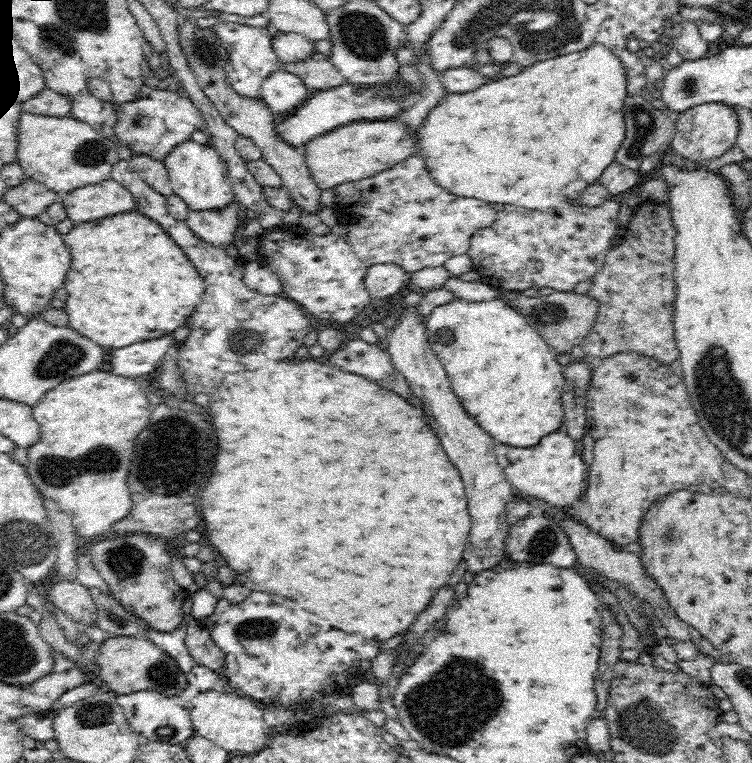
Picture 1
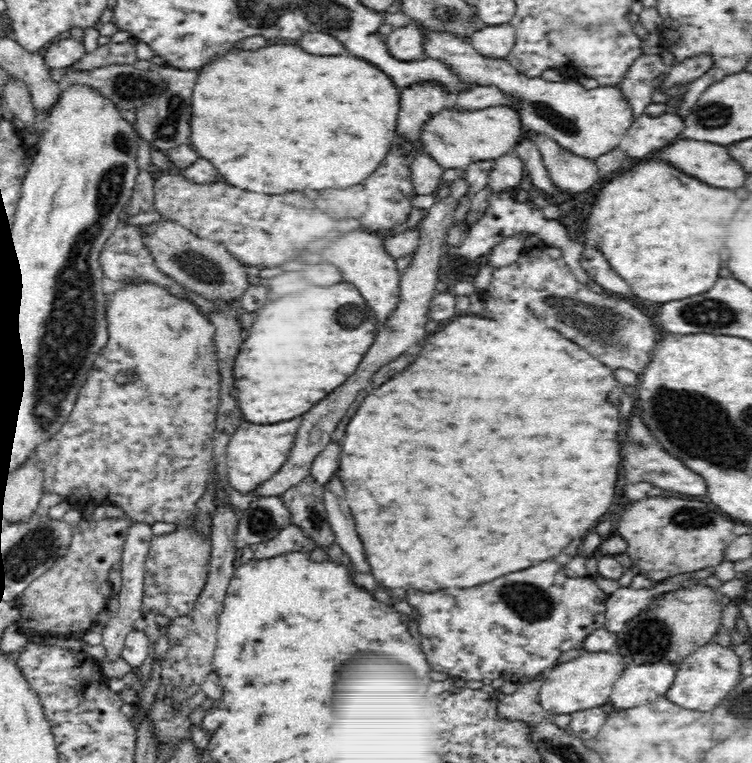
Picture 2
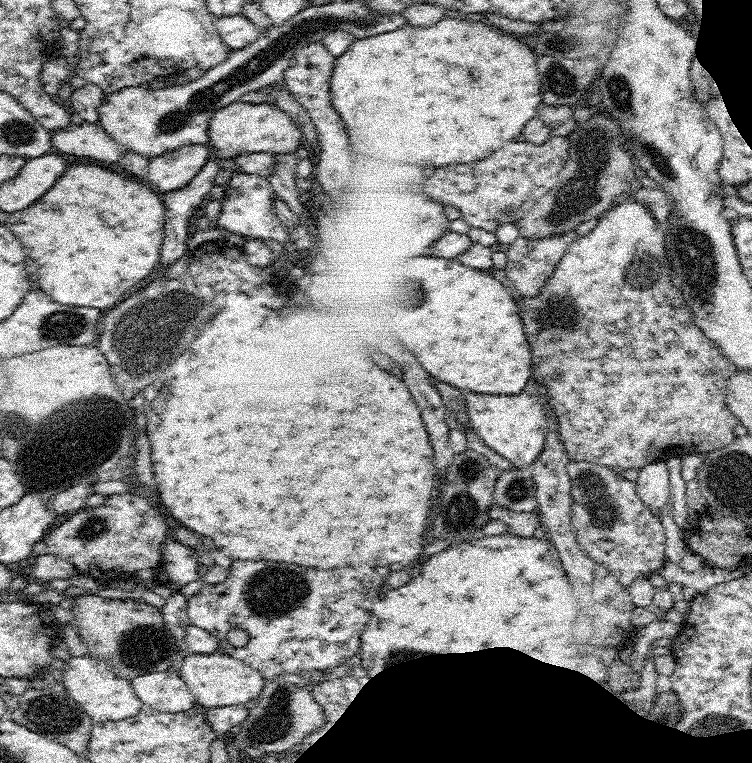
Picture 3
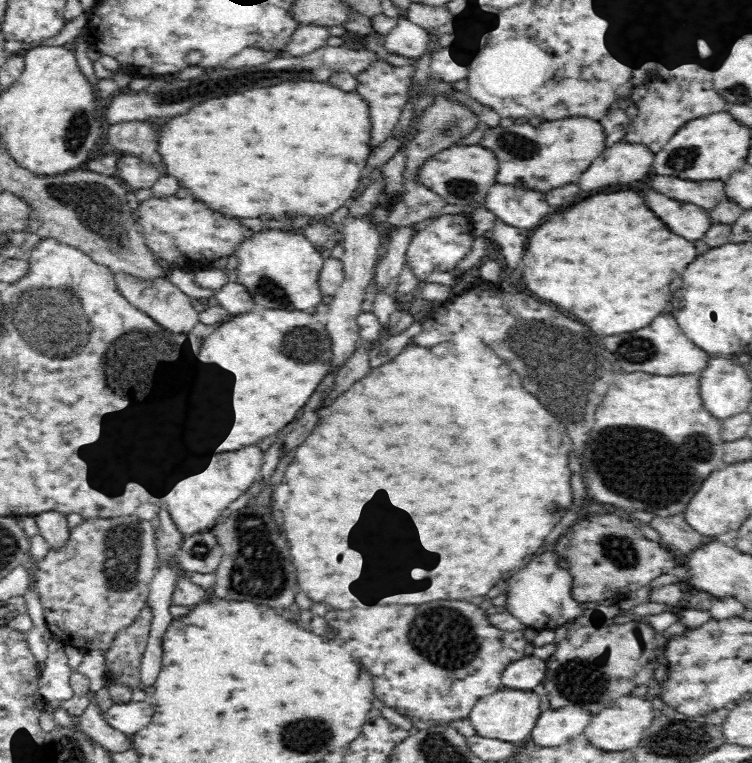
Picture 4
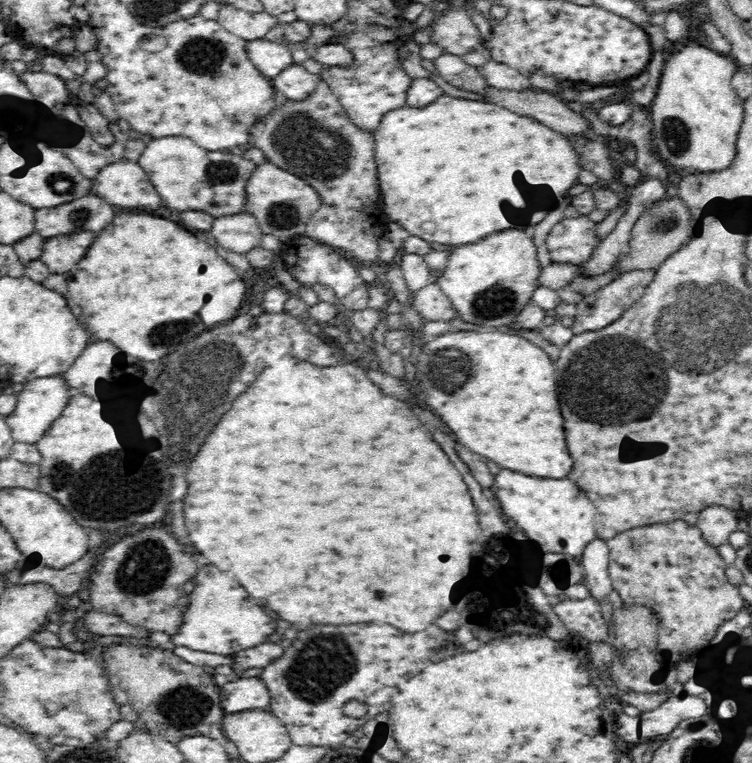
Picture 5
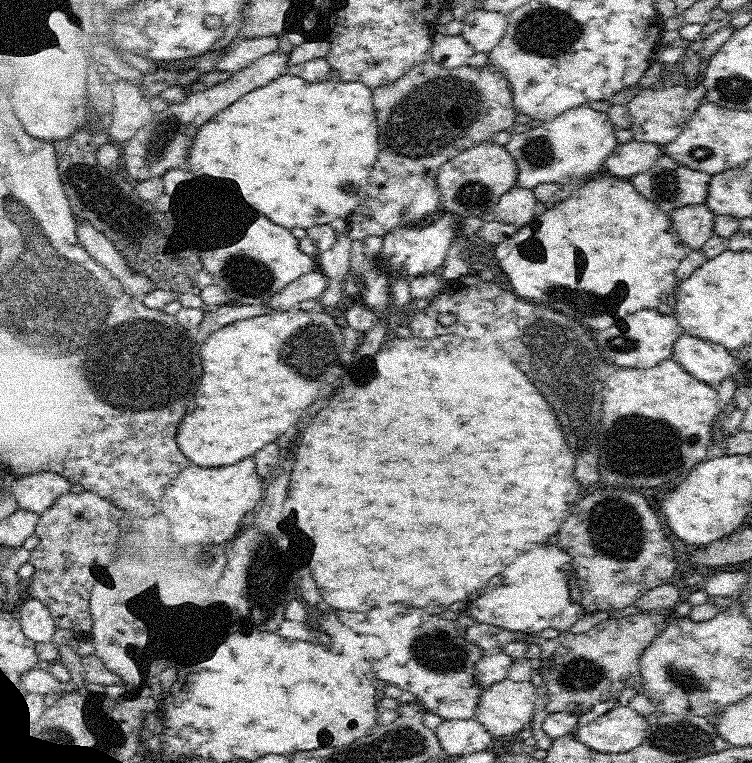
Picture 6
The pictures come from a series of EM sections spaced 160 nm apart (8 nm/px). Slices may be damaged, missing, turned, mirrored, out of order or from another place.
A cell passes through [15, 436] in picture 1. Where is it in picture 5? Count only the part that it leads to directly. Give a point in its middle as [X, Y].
[45, 400]

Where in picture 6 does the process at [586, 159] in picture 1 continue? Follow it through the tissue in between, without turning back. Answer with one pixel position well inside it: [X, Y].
[301, 153]

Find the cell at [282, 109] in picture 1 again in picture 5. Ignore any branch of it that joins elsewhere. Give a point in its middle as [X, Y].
[297, 83]

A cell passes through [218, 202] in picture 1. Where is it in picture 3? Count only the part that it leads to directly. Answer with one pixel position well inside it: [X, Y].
[147, 121]

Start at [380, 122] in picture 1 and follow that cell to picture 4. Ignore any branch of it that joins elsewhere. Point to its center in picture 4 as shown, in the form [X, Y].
[462, 175]

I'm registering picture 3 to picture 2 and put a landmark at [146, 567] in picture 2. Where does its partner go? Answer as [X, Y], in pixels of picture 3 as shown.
[637, 520]

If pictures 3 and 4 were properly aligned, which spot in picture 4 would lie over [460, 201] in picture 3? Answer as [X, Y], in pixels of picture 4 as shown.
[240, 253]

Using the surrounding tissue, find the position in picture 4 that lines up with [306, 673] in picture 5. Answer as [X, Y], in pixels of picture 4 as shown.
[456, 649]

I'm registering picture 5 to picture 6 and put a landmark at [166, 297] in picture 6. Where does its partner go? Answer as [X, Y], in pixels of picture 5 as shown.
[588, 314]

